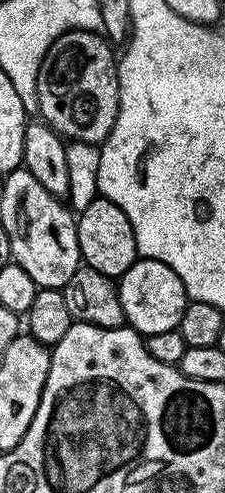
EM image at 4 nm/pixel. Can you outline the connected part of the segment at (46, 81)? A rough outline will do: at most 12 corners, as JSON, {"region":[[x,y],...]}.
{"region":[[69,30],[38,69],[38,114],[101,144],[118,115],[118,62]]}

